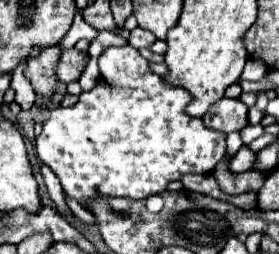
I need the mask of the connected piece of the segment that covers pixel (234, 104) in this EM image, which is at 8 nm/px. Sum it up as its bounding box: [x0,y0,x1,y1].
[202,97,248,133]

